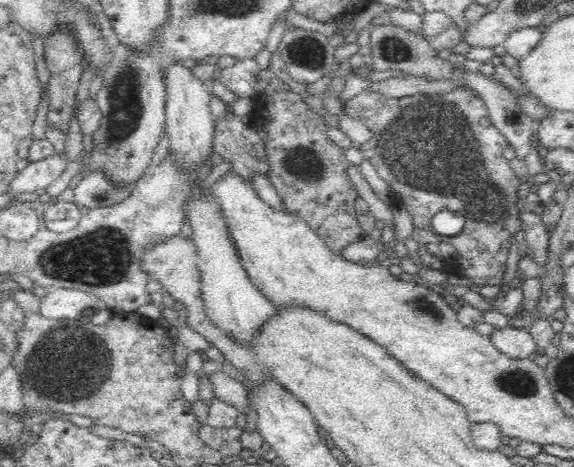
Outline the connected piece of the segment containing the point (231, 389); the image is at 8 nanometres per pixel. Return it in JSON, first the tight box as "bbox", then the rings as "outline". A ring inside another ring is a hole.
{"bbox":[206,370,248,413],"outline":[[[222,370],[206,375],[215,394],[215,397],[222,402],[228,403],[238,409],[239,413],[248,411],[248,389],[244,383],[235,380]]]}

